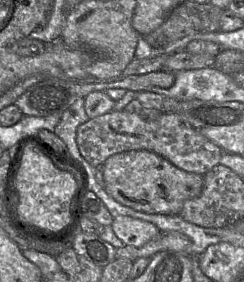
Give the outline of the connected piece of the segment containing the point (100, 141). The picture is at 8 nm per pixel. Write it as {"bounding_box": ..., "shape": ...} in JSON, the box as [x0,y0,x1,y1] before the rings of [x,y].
{"bounding_box":[76,110,222,176],"shape":[[[112,110],[81,124],[76,131],[76,143],[81,155],[93,167],[102,165],[117,153],[147,150],[186,172],[202,176],[220,163],[222,154],[216,144],[198,133],[175,112],[161,113],[155,120],[145,120],[136,113]]]}

